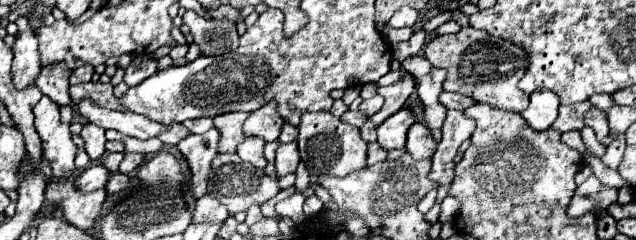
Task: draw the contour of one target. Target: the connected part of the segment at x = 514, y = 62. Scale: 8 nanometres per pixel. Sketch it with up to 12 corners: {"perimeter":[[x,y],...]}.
{"perimeter":[[467,26],[423,56],[447,70],[443,90],[511,112],[527,54]]}

